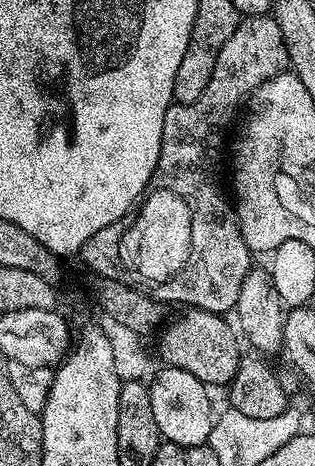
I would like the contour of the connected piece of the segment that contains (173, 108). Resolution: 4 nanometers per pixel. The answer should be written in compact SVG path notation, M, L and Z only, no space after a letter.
M245 16L231 32L231 40L223 44L222 51L218 53L215 60L215 72L211 72L211 81L205 82L201 87L198 98L192 101L191 111L185 110L182 105L171 104L163 116L163 136L161 137L161 151L157 166L153 170L152 189L167 189L171 194L178 194L182 197L190 209L191 216L191 250L190 258L186 266L172 279L173 298L177 302L182 302L182 307L195 310L206 310L209 313L228 315L236 307L239 300L239 288L243 288L243 280L249 274L254 265L254 255L251 253L248 244L243 240L241 225L237 222L237 214L232 203L225 199L225 190L221 180L223 174L223 164L215 164L215 156L223 156L217 142L209 142L209 134L199 136L189 132L189 124L179 125L177 117L184 112L186 119L194 118L192 125L202 125L210 130L216 128L230 127L233 117L237 114L237 105L244 103L253 91L259 89L267 80L271 80L276 74L282 73L290 65L288 50L284 44L283 32L280 31L279 24L273 16Z

